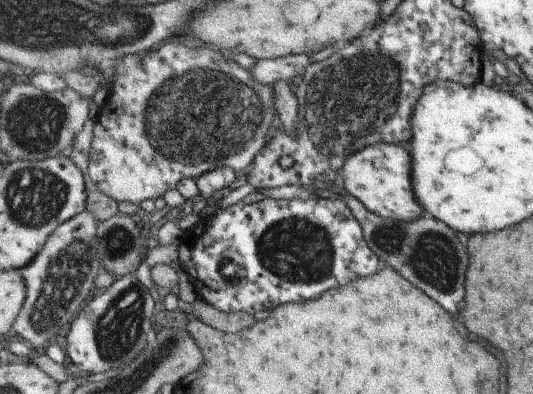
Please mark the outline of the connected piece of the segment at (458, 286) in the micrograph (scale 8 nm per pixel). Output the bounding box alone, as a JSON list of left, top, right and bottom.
[330,184,471,316]

